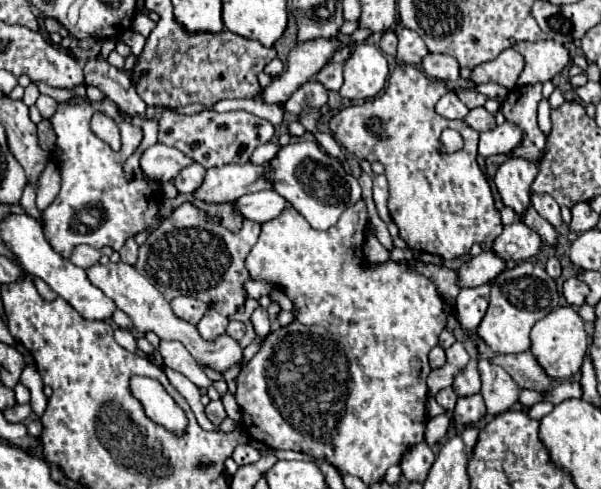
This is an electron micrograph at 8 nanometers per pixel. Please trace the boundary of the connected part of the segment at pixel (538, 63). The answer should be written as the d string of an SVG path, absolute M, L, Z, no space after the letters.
M552 39L546 41L520 41L514 45L518 53L526 59L524 71L518 77L518 85L534 85L534 83L544 83L556 77L568 63L568 51L564 45L554 43Z

